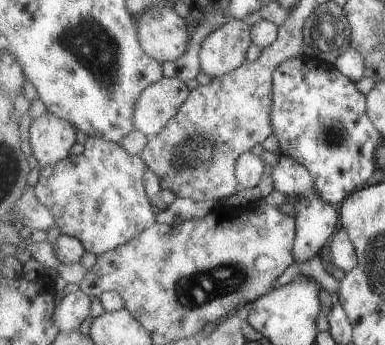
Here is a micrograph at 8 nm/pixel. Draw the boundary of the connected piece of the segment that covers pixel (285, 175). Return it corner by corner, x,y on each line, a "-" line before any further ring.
279,155
279,160
272,173
274,189
285,195
296,195
296,208
298,215
295,217
297,234
295,239
294,259
296,263
304,263
314,256
320,257
325,248
326,241
340,228
341,215
339,206
328,203
316,189
315,177
312,172
298,161
288,155

